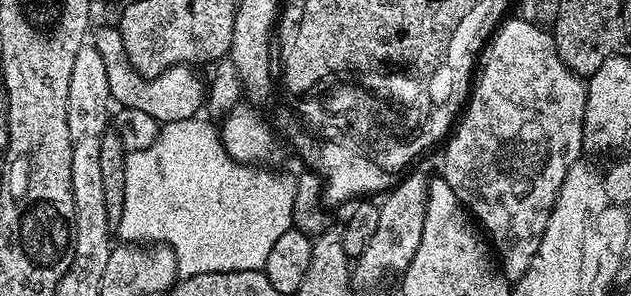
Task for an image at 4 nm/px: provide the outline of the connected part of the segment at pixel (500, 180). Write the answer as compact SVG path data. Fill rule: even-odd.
M520 16L511 18L502 21L479 55L479 69L468 103L456 123L455 133L448 139L443 177L483 227L506 278L516 280L527 272L543 240L543 232L547 232L547 220L561 185L581 156L587 82L561 59L556 40L544 25Z

